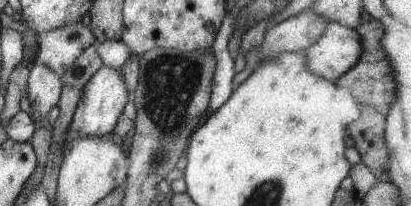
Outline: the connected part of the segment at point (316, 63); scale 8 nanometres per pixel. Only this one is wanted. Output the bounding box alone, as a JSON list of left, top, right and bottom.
[304,22,361,82]

